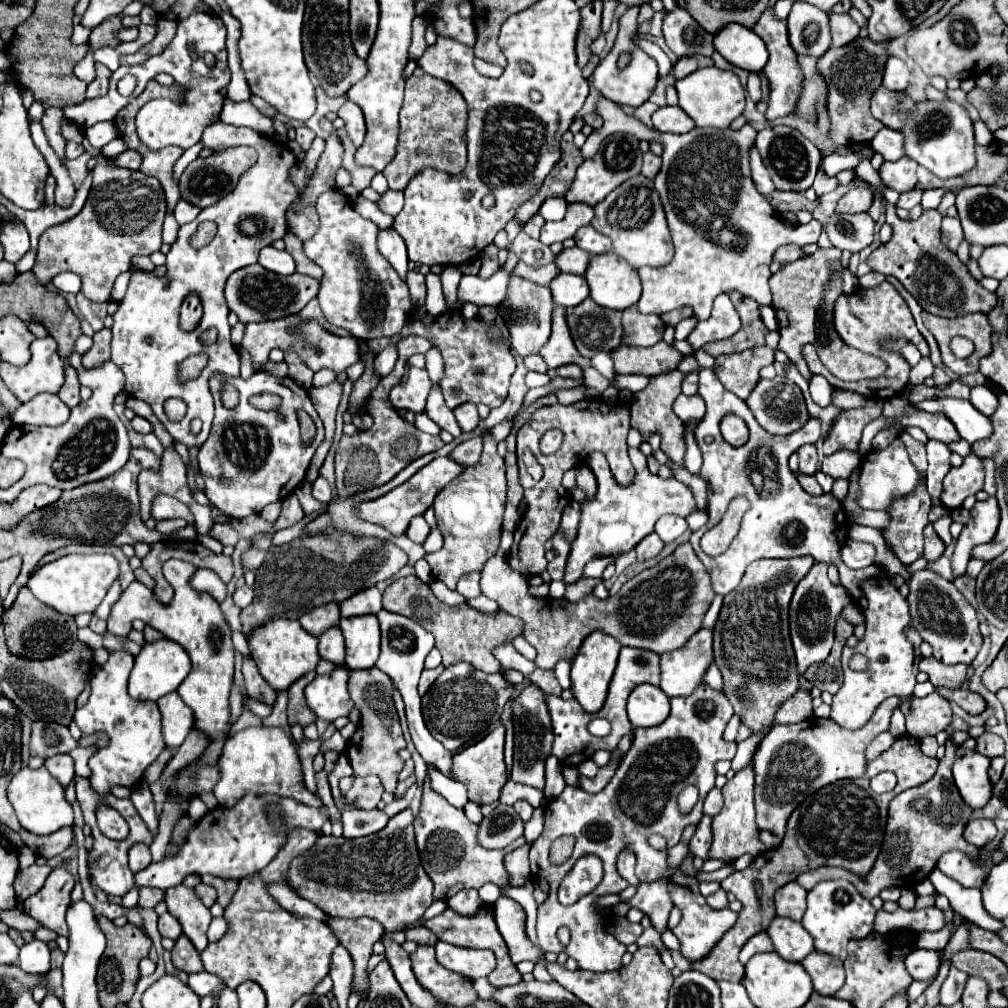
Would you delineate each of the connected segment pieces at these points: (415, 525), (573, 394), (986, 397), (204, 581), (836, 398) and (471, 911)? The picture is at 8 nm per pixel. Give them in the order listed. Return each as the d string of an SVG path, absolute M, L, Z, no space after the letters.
M413 517L413 521L409 523L405 535L413 541L425 541L425 537L429 535L429 525L425 523L423 517Z
M584 385L571 389L571 391L559 391L559 393L557 393L557 399L559 399L559 403L565 403L565 405L569 405L569 403L577 403L579 399L585 399L582 388L585 389L586 392L586 387Z
M985 385L973 387L969 401L971 401L971 405L973 405L977 411L981 411L981 413L987 415L987 417L997 409L997 395L995 395L989 387L985 387Z
M197 569L189 581L189 585L197 591L207 591L215 601L223 601L227 595L225 583L211 569Z
M839 391L833 393L833 405L839 409L851 409L851 407L863 407L867 403L867 397L853 393L853 391Z
M463 889L457 895L453 895L447 901L447 905L449 905L449 909L453 909L459 915L473 917L483 907L483 901L481 901L481 897L479 897L479 893L475 889Z

